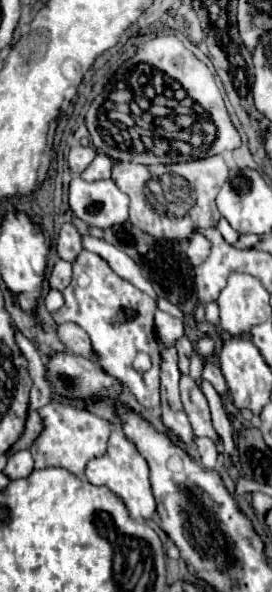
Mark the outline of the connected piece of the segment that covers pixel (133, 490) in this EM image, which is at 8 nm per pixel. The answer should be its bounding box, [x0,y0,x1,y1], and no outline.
[85,426,157,520]

